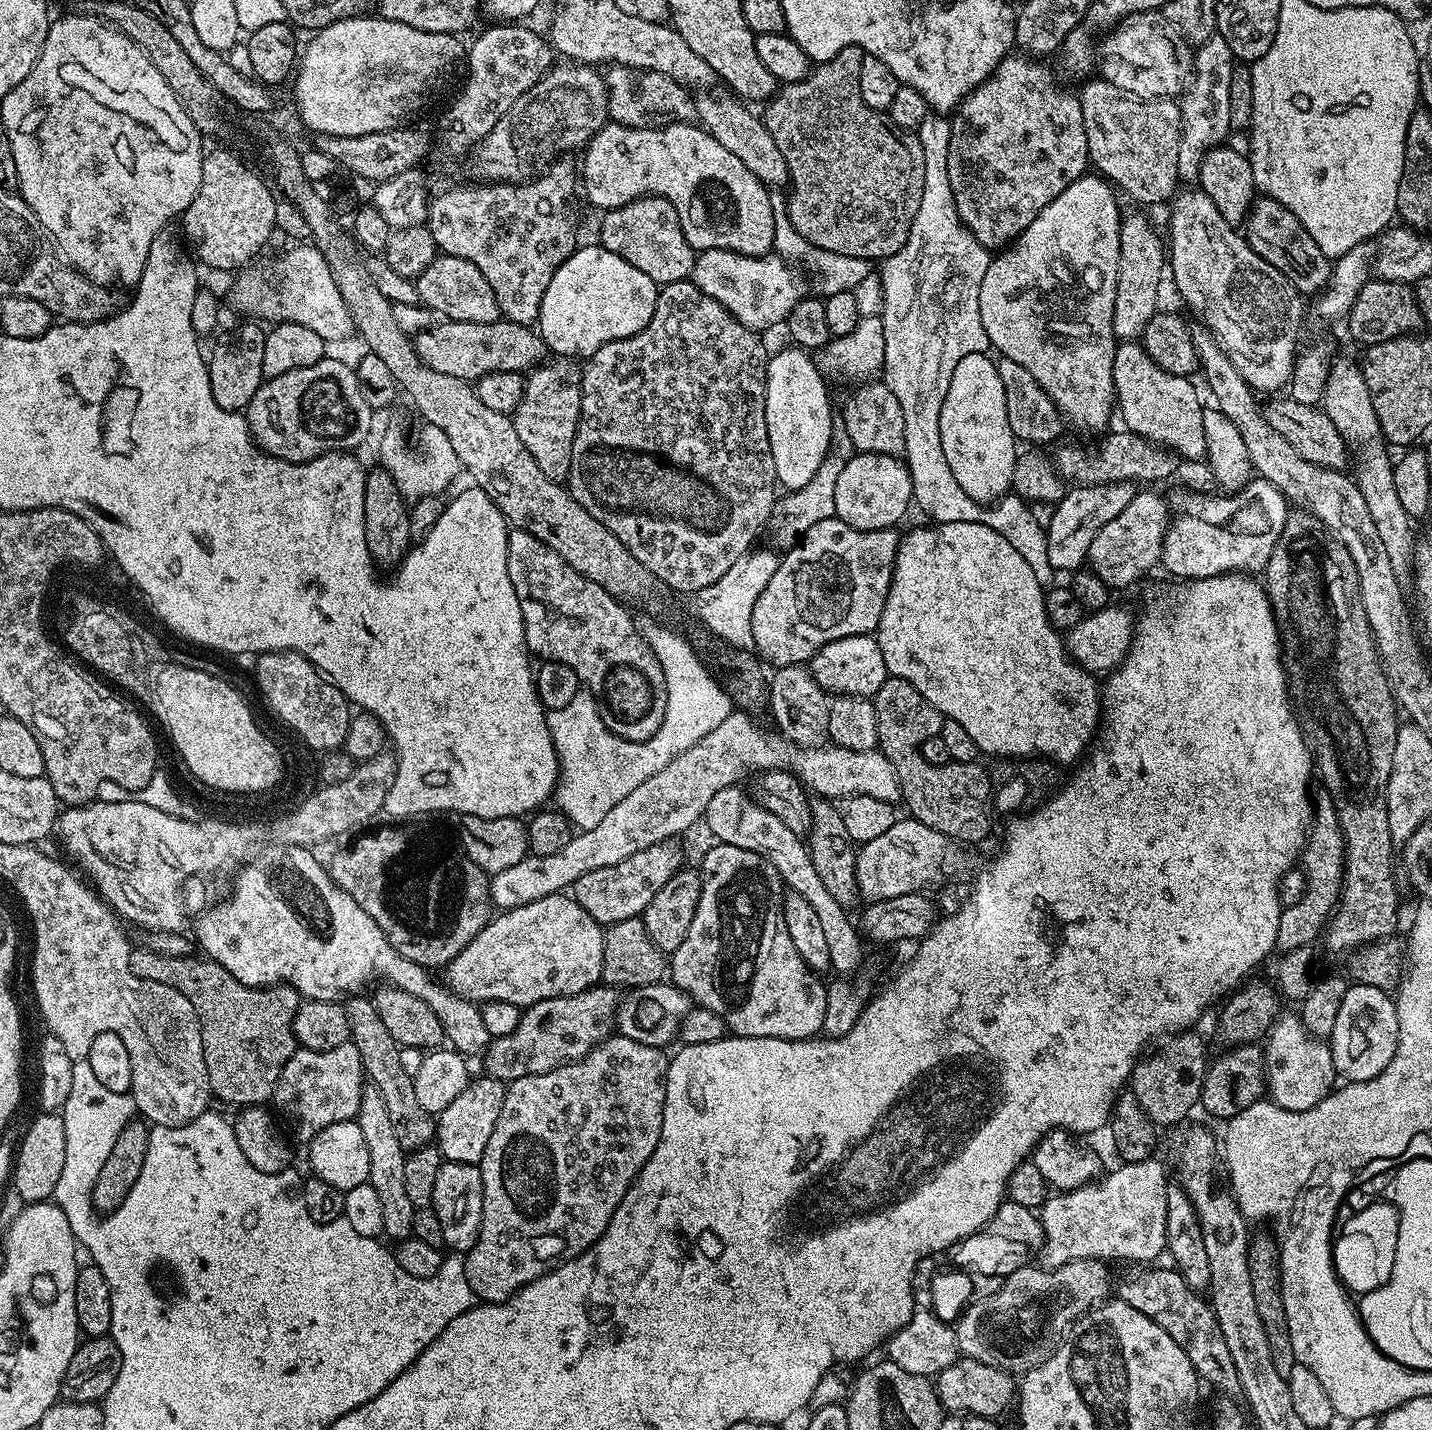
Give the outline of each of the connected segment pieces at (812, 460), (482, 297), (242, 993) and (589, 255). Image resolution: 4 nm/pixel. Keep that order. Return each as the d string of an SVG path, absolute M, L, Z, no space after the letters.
M787 347L781 352L773 351L768 358L766 434L770 442L770 454L774 454L777 485L788 492L796 492L810 482L818 466L821 466L832 444L834 425L832 400L828 397L825 377L817 361L813 357L812 361L805 349Z
M443 254L437 255L426 270L417 276L416 289L423 307L433 308L441 312L441 317L462 322L494 322L501 319L498 298L494 298L494 290L490 290L490 282L486 282L482 270L474 266L474 262L466 262L466 258L454 258Z
M147 946L133 947L130 974L146 982L174 986L174 990L190 998L200 1019L202 1050L213 1097L235 1106L264 1106L273 1099L278 1076L298 1049L292 1029L302 1003L298 990L288 984L251 988L238 982L218 962L196 954L158 954Z
M599 242L577 247L550 278L538 321L540 337L549 353L560 358L587 358L606 342L630 338L650 322L658 286L626 258L610 254Z

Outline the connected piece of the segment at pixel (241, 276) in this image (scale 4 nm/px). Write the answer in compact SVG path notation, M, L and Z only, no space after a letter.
M292 246L277 260L264 265L253 262L239 269L235 276L236 281L228 292L228 304L244 315L241 317L256 322L268 320L307 326L325 342L344 340L353 335L350 310L346 310L346 302L342 302L342 290L338 290L326 258L322 258L315 246Z

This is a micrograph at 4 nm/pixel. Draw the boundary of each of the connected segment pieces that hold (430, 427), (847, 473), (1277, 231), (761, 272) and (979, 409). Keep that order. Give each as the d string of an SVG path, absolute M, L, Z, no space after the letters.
M424 424L421 429L420 448L408 448L400 428L386 429L380 440L379 467L391 474L398 490L409 502L420 500L423 496L440 496L443 488L450 487L458 473L458 461L454 446L450 446L450 438L446 438L446 434L442 434L442 430L433 424Z
M877 452L854 454L835 487L835 515L858 530L878 530L899 525L899 520L913 507L912 479L903 459Z
M1261 195L1253 201L1252 209L1244 223L1244 237L1251 249L1275 269L1281 270L1301 295L1319 295L1328 284L1332 276L1331 259L1322 253L1318 242L1310 237L1293 212L1276 199Z
M706 248L697 255L690 279L698 286L698 290L702 290L702 294L710 294L714 302L726 306L726 310L734 318L738 318L738 322L742 322L747 328L765 330L764 328L772 328L775 324L783 325L788 319L790 310L805 295L804 280L795 270L797 271L785 257L775 254L747 256L730 250Z
M983 352L966 354L954 366L940 419L942 454L946 454L954 479L970 498L986 505L1009 495L1018 457L1018 441L1010 430L1010 418L1006 418L1006 390L1002 390L996 360L990 357Z

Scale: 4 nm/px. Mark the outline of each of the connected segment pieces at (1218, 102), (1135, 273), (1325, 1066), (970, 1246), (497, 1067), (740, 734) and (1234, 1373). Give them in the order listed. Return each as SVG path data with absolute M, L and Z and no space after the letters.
M1214 35L1197 47L1193 57L1193 77L1179 99L1180 138L1178 148L1179 181L1195 183L1202 158L1211 148L1221 147L1232 132L1230 122L1230 79L1236 59L1221 36Z
M1125 215L1120 221L1120 261L1118 286L1114 290L1112 325L1117 341L1139 341L1146 330L1146 322L1154 318L1160 300L1160 279L1166 276L1166 248L1162 236L1152 229L1144 216Z
M1281 1015L1262 1044L1266 1092L1273 1104L1291 1112L1305 1112L1322 1102L1338 1080L1332 1049L1321 1037L1312 1036L1299 1015Z
M1005 1202L979 1232L968 1233L968 1237L951 1249L950 1257L952 1256L953 1262L956 1263L953 1265L957 1269L971 1270L977 1277L980 1275L1003 1278L1015 1272L1017 1268L1025 1267L1031 1261L1028 1259L1041 1251L1044 1240L1040 1217L1033 1209Z
M597 986L587 988L578 994L546 998L542 1002L532 1005L531 1008L525 1008L520 1013L517 1029L511 1034L495 1037L489 1044L488 1051L482 1057L483 1071L494 1080L511 1082L534 1074L546 1074L563 1064L573 1064L575 1060L584 1057L590 1049L597 1048L601 1042L613 1035L617 1007L617 989L612 986Z
M733 710L715 730L710 730L710 734L706 734L706 738L694 742L694 746L690 746L690 750L682 750L682 754L678 754L678 758L674 758L674 762L670 762L670 766L662 766L662 770L658 770L658 774L646 778L646 782L642 782L642 786L630 790L630 794L626 794L626 798L622 798L622 802L618 802L618 806L614 806L614 810L610 810L610 814L606 814L606 818L602 818L602 822L598 822L598 826L577 831L570 838L570 842L566 842L566 846L562 846L562 850L558 850L558 854L546 854L545 856L529 854L522 862L517 862L507 870L495 873L488 885L488 893L492 895L493 905L500 910L511 910L526 906L530 902L538 902L538 898L546 898L555 892L571 889L572 883L578 878L582 878L582 874L590 874L590 870L602 870L602 866L614 866L618 862L630 858L630 854L638 854L638 850L646 850L655 844L671 841L676 838L672 836L686 831L695 820L699 821L703 817L706 806L710 806L710 798L714 798L714 794L718 794L718 790L726 790L739 785L742 782L740 780L750 775L751 772L761 774L772 769L784 769L795 775L804 788L813 793L816 791L819 797L827 798L833 802L846 796L857 796L858 794L866 794L866 798L878 798L881 802L891 805L895 805L900 800L898 774L883 752L879 750L874 752L846 750L835 746L802 748L799 744L792 743L791 740L785 740L779 731L773 730L771 727L769 727L770 729L763 728L762 725L755 724L751 719L755 720L747 711Z
M1158 1266L1141 1267L1141 1272L1126 1277L1121 1284L1119 1281L1119 1299L1134 1306L1138 1314L1146 1314L1150 1322L1162 1326L1162 1330L1166 1330L1166 1334L1170 1334L1170 1338L1182 1346L1186 1358L1190 1358L1190 1366L1194 1366L1197 1377L1205 1385L1213 1384L1218 1391L1239 1397L1241 1390L1238 1369L1234 1367L1234 1358L1226 1346L1226 1338L1222 1338L1222 1326L1218 1326L1218 1318L1211 1303L1197 1289L1191 1288L1175 1267L1154 1267Z

